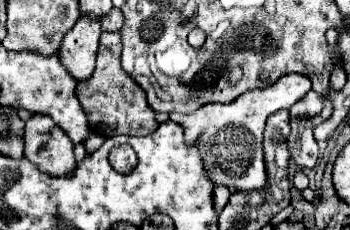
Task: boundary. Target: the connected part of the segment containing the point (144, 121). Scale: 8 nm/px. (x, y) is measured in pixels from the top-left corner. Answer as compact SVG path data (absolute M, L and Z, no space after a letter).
M101 32L97 64L91 78L77 84L77 98L87 114L89 124L95 128L95 134L105 134L105 138L115 134L127 136L147 136L159 124L145 100L145 92L135 84L135 80L121 68L121 36L119 32Z

